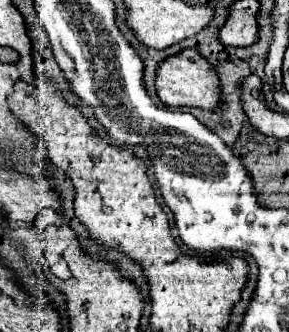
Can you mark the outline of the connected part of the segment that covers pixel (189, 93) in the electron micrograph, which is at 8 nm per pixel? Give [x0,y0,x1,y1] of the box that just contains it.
[157,50,223,110]

